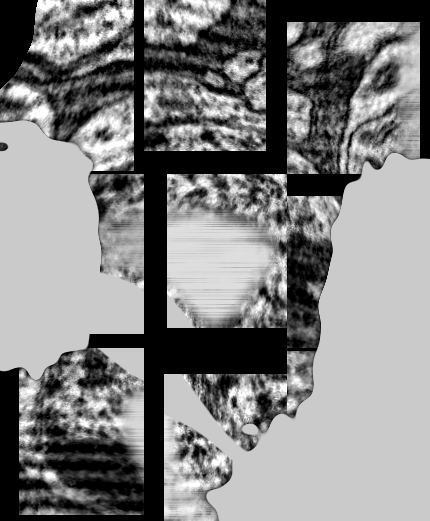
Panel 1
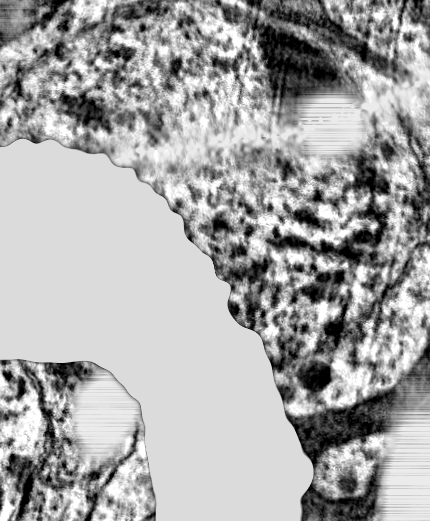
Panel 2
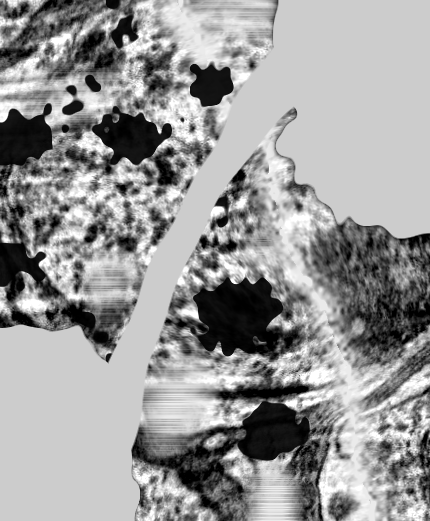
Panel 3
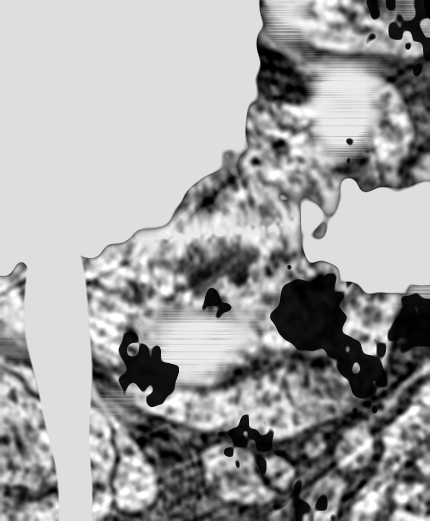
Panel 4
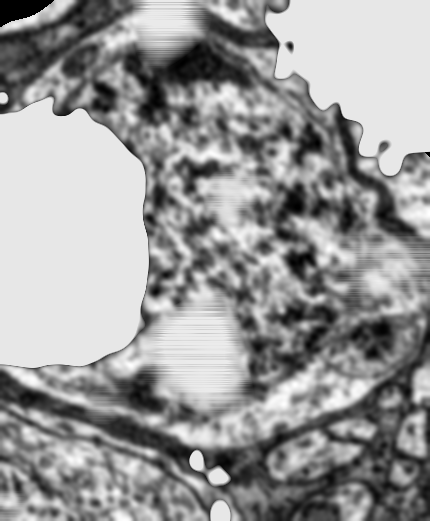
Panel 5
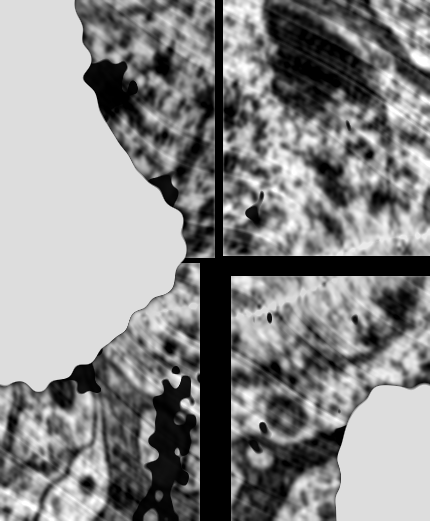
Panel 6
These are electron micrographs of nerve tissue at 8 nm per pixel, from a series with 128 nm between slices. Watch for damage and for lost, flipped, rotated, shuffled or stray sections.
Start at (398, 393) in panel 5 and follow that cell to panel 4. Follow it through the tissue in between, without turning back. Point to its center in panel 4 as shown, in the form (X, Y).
(317, 446)

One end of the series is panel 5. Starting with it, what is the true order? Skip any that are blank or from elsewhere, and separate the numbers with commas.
5, 4, 2, 6, 1, 3

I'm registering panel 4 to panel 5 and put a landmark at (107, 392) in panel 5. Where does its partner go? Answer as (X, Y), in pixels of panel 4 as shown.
(12, 308)

